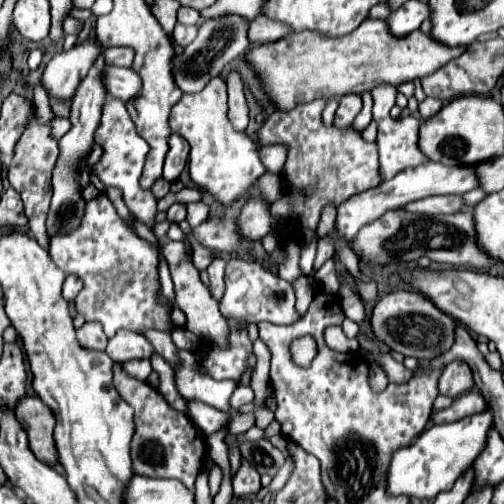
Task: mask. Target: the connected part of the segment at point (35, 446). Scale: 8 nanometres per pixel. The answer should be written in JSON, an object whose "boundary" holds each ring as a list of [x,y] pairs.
{"boundary":[[[25,395],[21,401],[17,401],[13,413],[27,433],[29,449],[33,451],[33,455],[43,463],[55,465],[57,449],[53,439],[53,427],[55,427],[53,411],[49,411],[49,407],[39,397]]]}

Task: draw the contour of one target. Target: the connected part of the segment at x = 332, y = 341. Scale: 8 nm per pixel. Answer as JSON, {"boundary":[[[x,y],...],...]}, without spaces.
{"boundary":[[[341,327],[325,329],[325,341],[327,341],[329,349],[339,351],[339,353],[357,353],[357,349],[359,349],[357,339],[347,339]]]}

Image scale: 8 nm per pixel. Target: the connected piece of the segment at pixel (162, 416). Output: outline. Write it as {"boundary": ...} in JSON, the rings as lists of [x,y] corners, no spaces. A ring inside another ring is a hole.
{"boundary":[[[121,363],[113,365],[113,385],[125,401],[135,409],[135,435],[131,441],[131,461],[135,475],[167,477],[181,481],[187,489],[195,489],[195,477],[205,465],[207,439],[203,431],[183,413],[175,411],[165,397],[147,381],[129,377]]]}

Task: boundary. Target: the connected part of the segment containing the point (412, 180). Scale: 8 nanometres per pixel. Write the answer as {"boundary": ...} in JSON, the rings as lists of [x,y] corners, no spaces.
{"boundary":[[[425,163],[425,165],[409,167],[401,173],[397,173],[393,179],[383,181],[379,187],[369,189],[359,195],[353,195],[345,205],[339,205],[337,229],[347,241],[351,241],[363,225],[379,219],[389,209],[401,209],[403,205],[407,205],[411,201],[431,197],[431,195],[463,195],[463,193],[475,189],[477,185],[479,183],[473,173],[473,167],[447,167],[441,163]]]}

